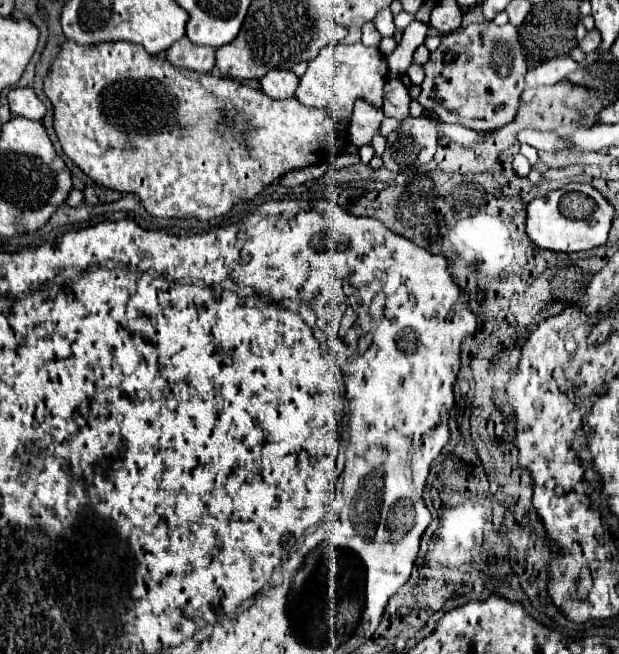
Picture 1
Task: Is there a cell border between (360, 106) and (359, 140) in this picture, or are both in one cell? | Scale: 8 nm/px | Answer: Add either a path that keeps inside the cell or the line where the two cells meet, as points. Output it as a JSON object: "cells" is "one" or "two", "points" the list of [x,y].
{"cells":"one","points":[[367,130]]}

